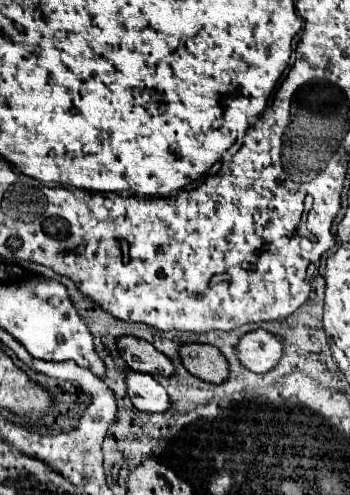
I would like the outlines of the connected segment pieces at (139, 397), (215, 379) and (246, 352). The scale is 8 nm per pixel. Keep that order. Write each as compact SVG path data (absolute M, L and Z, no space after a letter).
M127 370L127 394L133 406L145 412L167 412L173 404L167 390L145 372Z
M185 344L183 348L179 348L181 360L185 364L185 368L205 380L205 382L213 382L213 384L221 384L227 380L229 376L229 364L225 360L225 356L209 344Z
M255 330L241 338L237 356L251 372L269 372L283 356L283 340L267 330Z

